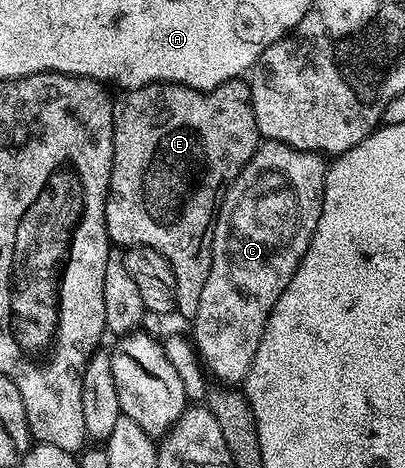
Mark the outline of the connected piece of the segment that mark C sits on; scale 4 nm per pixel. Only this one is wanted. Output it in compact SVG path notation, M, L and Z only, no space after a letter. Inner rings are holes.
M268 140L260 143L259 147L255 149L253 158L249 158L249 162L237 174L237 178L231 181L222 193L221 203L217 209L214 223L215 229L213 230L213 250L211 251L209 279L205 282L205 290L201 290L201 306L197 306L197 314L193 318L193 324L195 324L193 343L200 357L205 361L206 367L210 370L210 373L213 376L215 374L221 379L218 381L227 383L231 386L246 381L247 372L250 370L253 358L257 354L257 346L263 337L263 331L267 325L269 314L273 310L277 298L281 298L285 286L289 286L289 282L293 278L295 271L299 268L299 263L305 254L305 250L309 250L309 242L317 230L317 222L321 218L321 210L323 209L323 187L325 186L326 177L327 164L320 153L299 152L293 146L283 144L279 140Z

